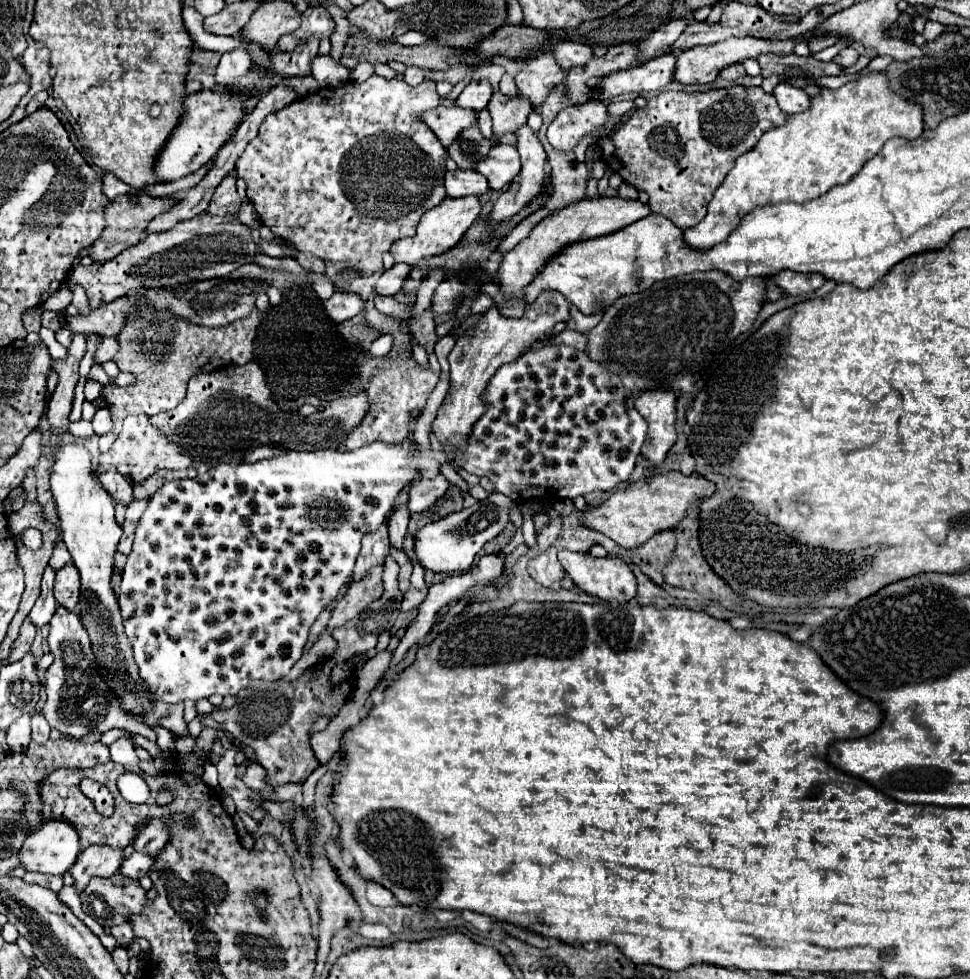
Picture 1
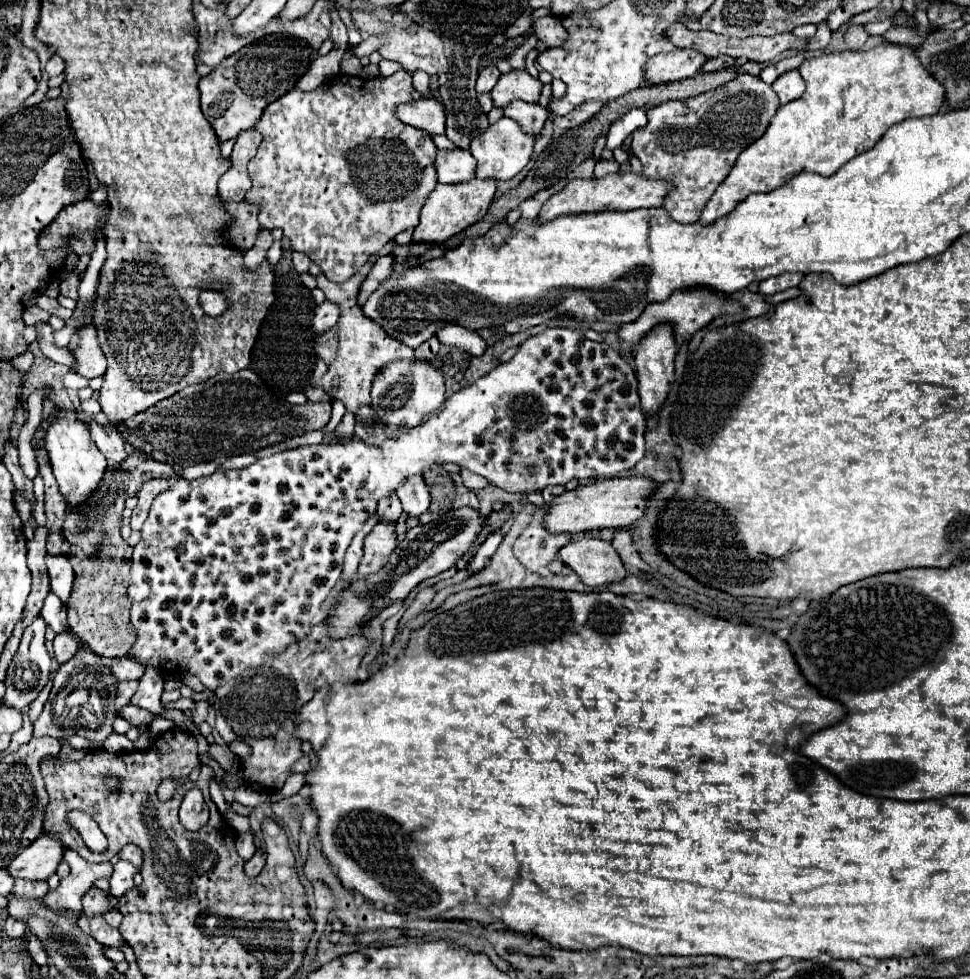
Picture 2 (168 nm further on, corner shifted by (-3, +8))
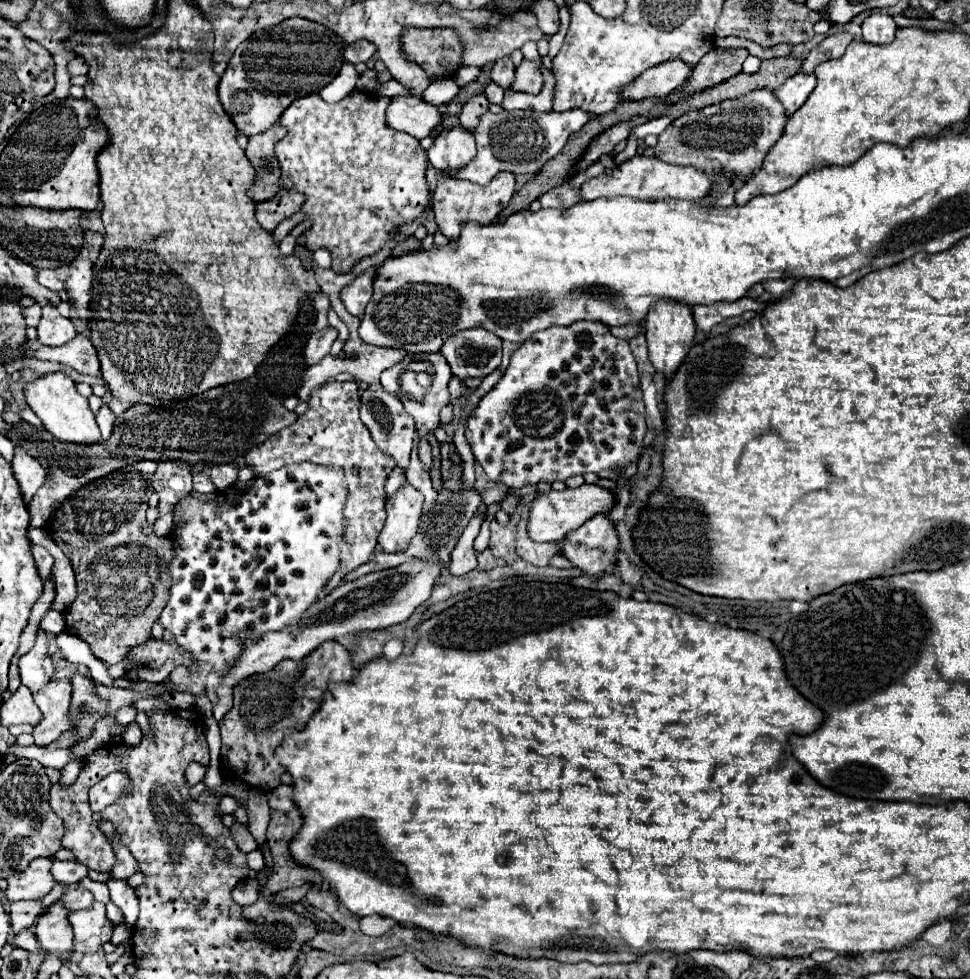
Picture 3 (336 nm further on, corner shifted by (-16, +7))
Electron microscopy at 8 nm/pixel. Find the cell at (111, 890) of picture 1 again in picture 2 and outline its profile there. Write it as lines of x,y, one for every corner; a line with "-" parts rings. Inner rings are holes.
91,886
83,896
83,914
87,914
87,918
93,918
95,914
105,914
107,910
111,910
109,894
97,886

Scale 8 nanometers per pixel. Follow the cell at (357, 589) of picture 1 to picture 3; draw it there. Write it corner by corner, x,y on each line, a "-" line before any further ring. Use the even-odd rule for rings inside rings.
404,483
394,495
388,497
388,519
378,537
378,543
384,553
396,553
408,547
408,541
416,535
418,529
422,501
424,495
410,483

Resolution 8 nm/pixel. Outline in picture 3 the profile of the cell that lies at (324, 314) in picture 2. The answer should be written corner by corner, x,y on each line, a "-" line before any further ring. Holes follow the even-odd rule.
332,327
324,331
316,331
304,345
304,365
310,367
312,363
318,363
320,359
324,359
330,353
330,347
336,341
336,337
338,333

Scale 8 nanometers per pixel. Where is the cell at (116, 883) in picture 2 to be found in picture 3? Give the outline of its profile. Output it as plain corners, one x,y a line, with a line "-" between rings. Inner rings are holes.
108,881
108,889
110,889
112,901
122,909
124,925
132,929
138,919
138,899
136,899
134,889
128,887
126,881

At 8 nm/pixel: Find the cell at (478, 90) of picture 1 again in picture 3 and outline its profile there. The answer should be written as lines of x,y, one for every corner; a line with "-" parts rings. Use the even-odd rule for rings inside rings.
510,57
498,59
492,67
492,81
498,83
502,89
508,89
514,81
514,73
516,73
516,65
512,63

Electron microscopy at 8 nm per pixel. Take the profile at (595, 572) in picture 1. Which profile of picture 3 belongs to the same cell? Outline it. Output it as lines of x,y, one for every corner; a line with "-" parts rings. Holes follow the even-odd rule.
594,515
562,541
562,555
592,579
612,571
618,537
608,515

